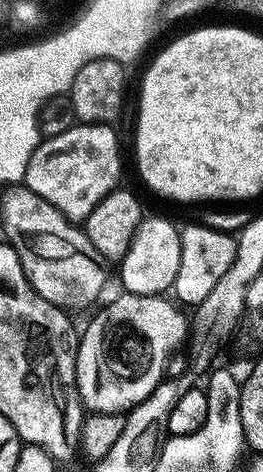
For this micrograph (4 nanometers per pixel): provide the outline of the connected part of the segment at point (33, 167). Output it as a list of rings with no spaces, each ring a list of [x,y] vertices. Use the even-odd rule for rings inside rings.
[[[79,123],[65,133],[44,138],[29,161],[25,185],[30,191],[37,193],[37,197],[45,197],[45,201],[49,201],[49,205],[56,207],[66,219],[87,220],[89,213],[97,209],[100,201],[120,186],[119,174],[123,171],[123,155],[119,152],[119,139],[115,136],[115,129],[106,123]]]

